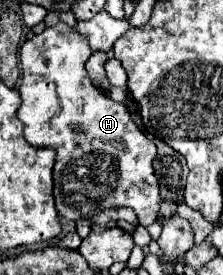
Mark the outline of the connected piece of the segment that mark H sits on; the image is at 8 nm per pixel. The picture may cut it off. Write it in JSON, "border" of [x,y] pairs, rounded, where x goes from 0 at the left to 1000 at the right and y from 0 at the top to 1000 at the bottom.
{"border":[[[256,87],[121,145],[85,182],[103,378],[76,429],[112,451],[130,524],[256,553],[238,705],[265,785],[408,800],[471,756],[578,749],[659,829],[704,807],[722,749],[713,655],[686,618],[704,531],[614,465],[561,378],[498,364],[408,298],[381,255],[399,204],[408,175],[381,131],[300,87]]]}

